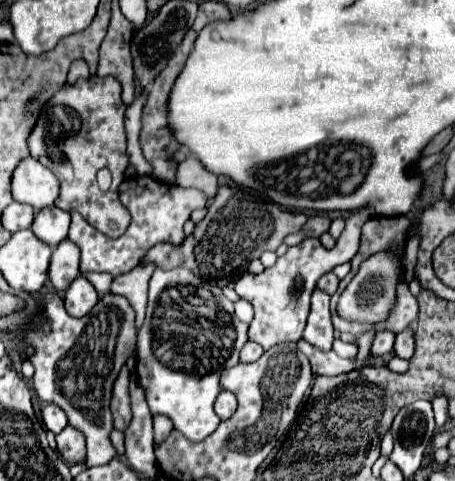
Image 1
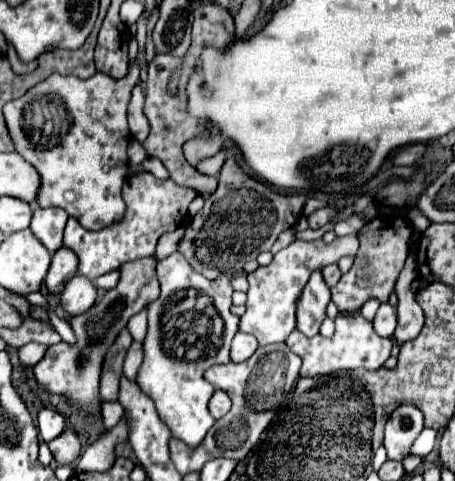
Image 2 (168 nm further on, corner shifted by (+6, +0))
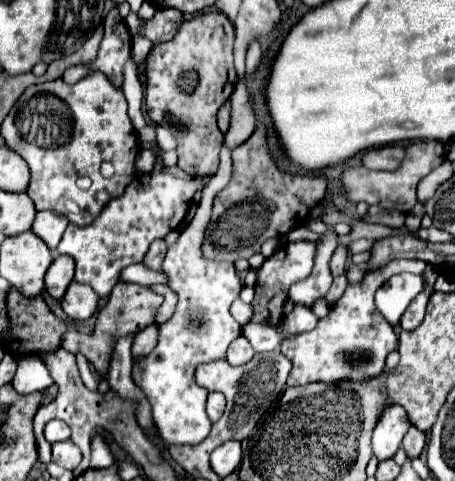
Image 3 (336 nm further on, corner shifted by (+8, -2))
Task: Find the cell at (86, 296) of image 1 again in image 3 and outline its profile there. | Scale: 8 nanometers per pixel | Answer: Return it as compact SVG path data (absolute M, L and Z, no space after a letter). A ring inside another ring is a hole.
M76 280L70 282L64 298L62 298L62 310L72 320L88 320L98 308L98 294L88 286L80 284Z

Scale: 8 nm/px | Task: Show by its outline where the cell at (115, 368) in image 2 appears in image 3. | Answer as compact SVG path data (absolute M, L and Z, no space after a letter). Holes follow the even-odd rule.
M118 282L108 298L108 304L100 310L98 320L96 320L96 330L92 336L80 334L80 332L68 332L62 340L62 348L76 354L82 352L92 364L94 368L100 372L100 376L106 376L108 372L108 362L110 362L110 352L114 348L114 340L120 336L128 336L134 332L144 330L146 326L154 324L154 316L158 306L162 304L162 296L156 294L154 290L146 288L146 286L136 286L136 284L128 284L128 282Z

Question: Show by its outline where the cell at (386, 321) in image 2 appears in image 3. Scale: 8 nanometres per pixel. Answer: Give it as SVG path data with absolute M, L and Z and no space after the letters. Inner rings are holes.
M416 274L392 276L390 280L384 282L384 286L378 288L376 308L392 326L396 326L400 322L400 316L408 308L408 304L422 288L424 288L422 276L416 276Z

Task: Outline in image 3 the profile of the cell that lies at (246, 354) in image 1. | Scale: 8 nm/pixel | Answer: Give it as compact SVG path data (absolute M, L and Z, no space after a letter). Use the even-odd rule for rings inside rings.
M238 336L238 338L230 344L226 360L228 360L228 364L232 364L232 366L242 366L242 364L250 362L252 356L254 356L254 350L252 350L250 342L248 342L244 336Z

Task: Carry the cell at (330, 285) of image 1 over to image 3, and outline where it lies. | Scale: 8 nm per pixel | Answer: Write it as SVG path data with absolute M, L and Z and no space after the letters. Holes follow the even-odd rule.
M338 246L332 260L330 260L330 270L332 276L340 276L346 272L346 264L348 264L348 248L346 246Z

